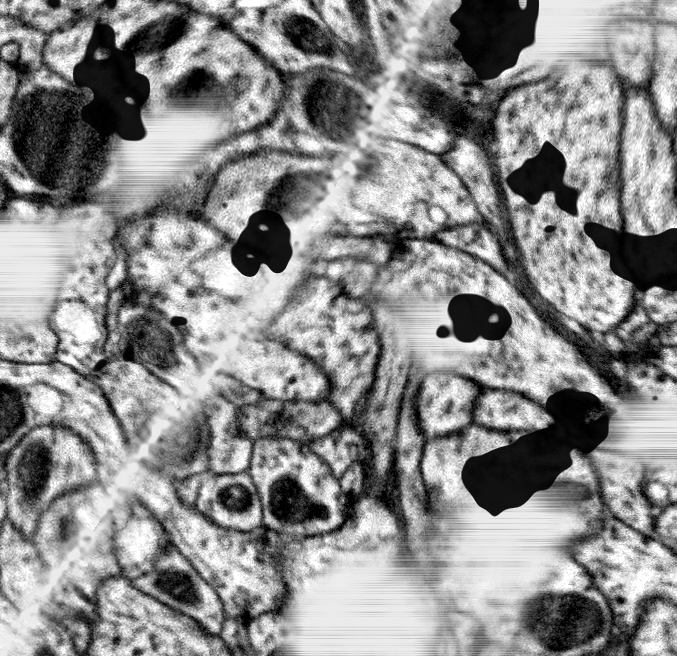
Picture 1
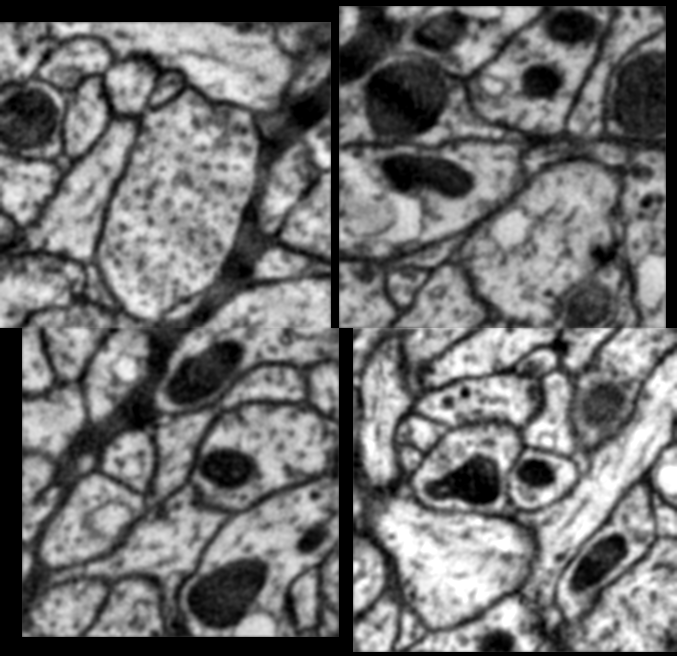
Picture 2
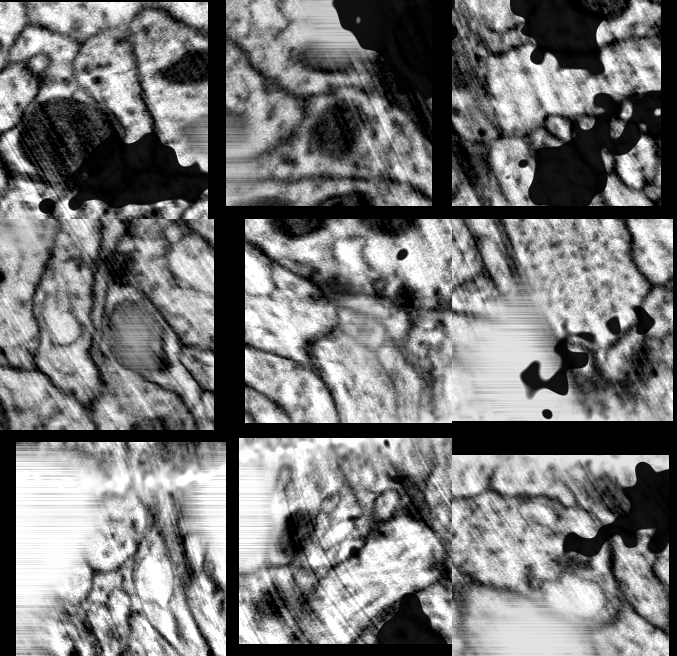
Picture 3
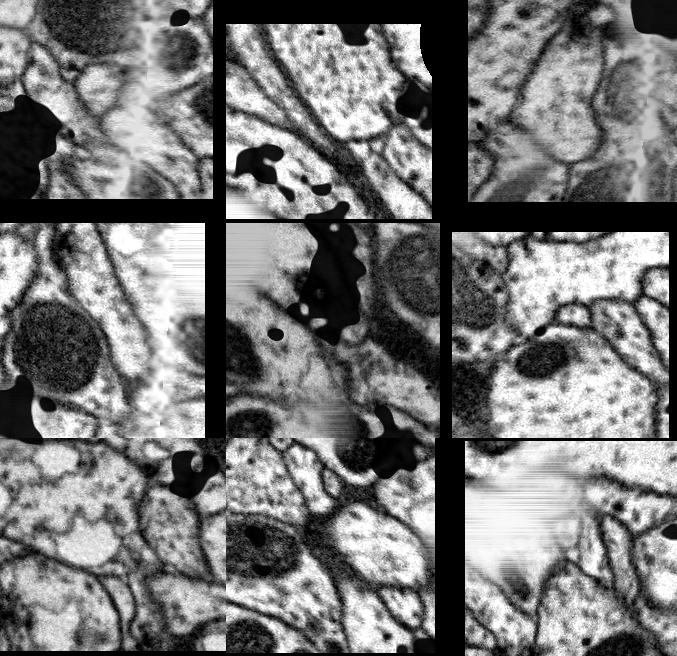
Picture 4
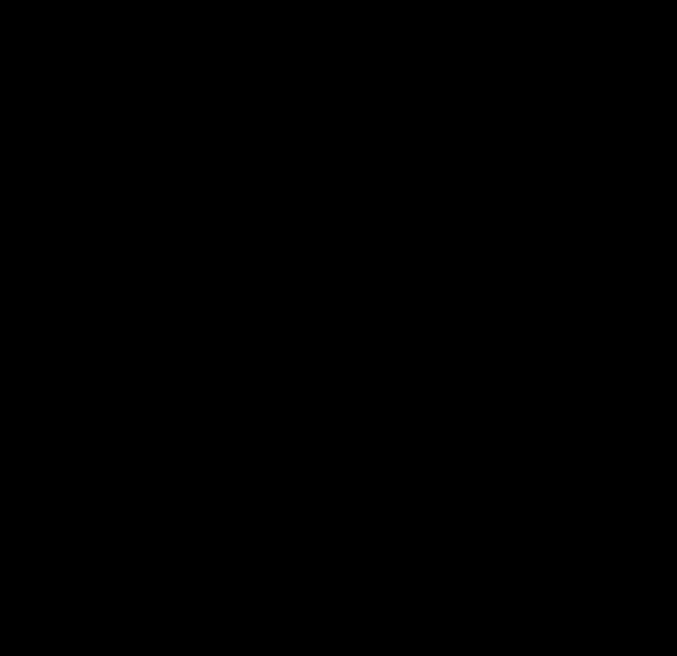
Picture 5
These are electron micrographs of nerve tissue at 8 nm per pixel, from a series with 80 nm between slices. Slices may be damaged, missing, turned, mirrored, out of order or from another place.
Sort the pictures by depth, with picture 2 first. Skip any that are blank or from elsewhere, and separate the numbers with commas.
2, 1, 3, 4

